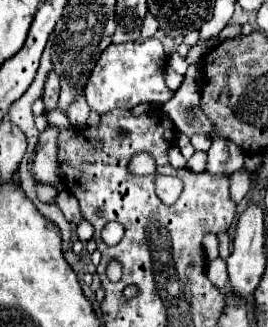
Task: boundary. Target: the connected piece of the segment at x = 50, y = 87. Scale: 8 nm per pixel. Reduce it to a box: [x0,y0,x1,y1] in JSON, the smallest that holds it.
[43,72,59,108]

